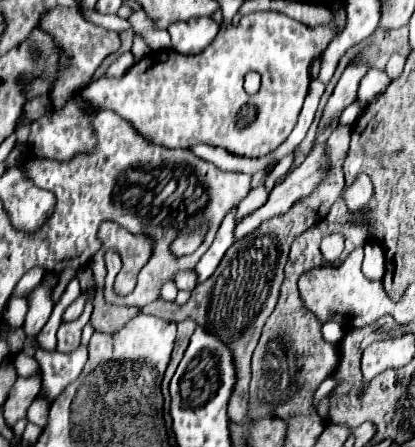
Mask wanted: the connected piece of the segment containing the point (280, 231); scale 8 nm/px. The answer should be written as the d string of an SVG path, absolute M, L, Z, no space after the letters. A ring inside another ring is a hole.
M338 126L330 138L328 138L328 152L332 160L332 172L328 178L320 184L318 190L314 190L308 198L302 198L292 204L292 208L276 218L266 220L260 224L254 232L246 234L244 238L236 240L224 254L220 266L216 272L202 284L198 284L188 302L184 306L178 306L176 302L166 302L162 298L142 306L142 308L128 308L128 306L114 306L106 304L102 298L102 290L94 298L94 310L90 316L90 324L96 332L106 332L114 334L118 332L130 318L134 318L138 312L144 314L154 314L162 320L168 322L182 322L182 320L194 320L198 326L206 328L210 334L220 336L220 340L232 350L232 354L252 354L260 332L272 314L276 300L278 300L278 290L284 280L284 264L288 258L288 250L292 240L302 234L306 228L312 224L320 222L326 218L330 206L342 196L346 184L344 184L344 174L342 174L342 158L348 152L350 146L352 129L349 126Z

